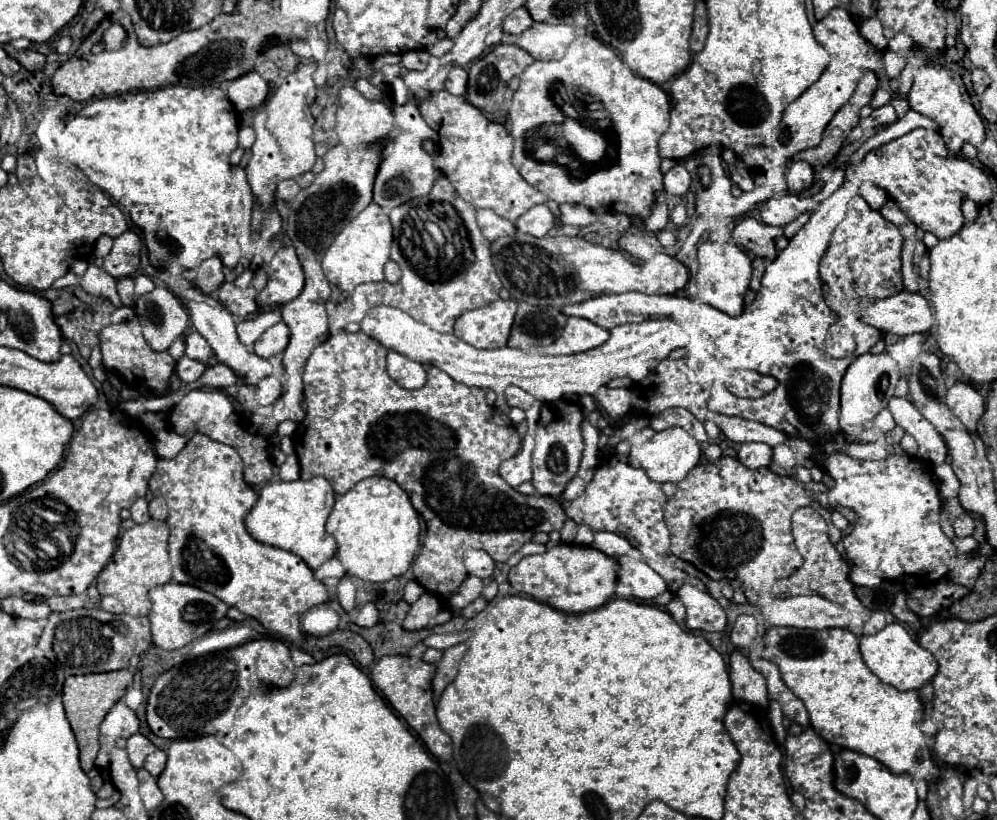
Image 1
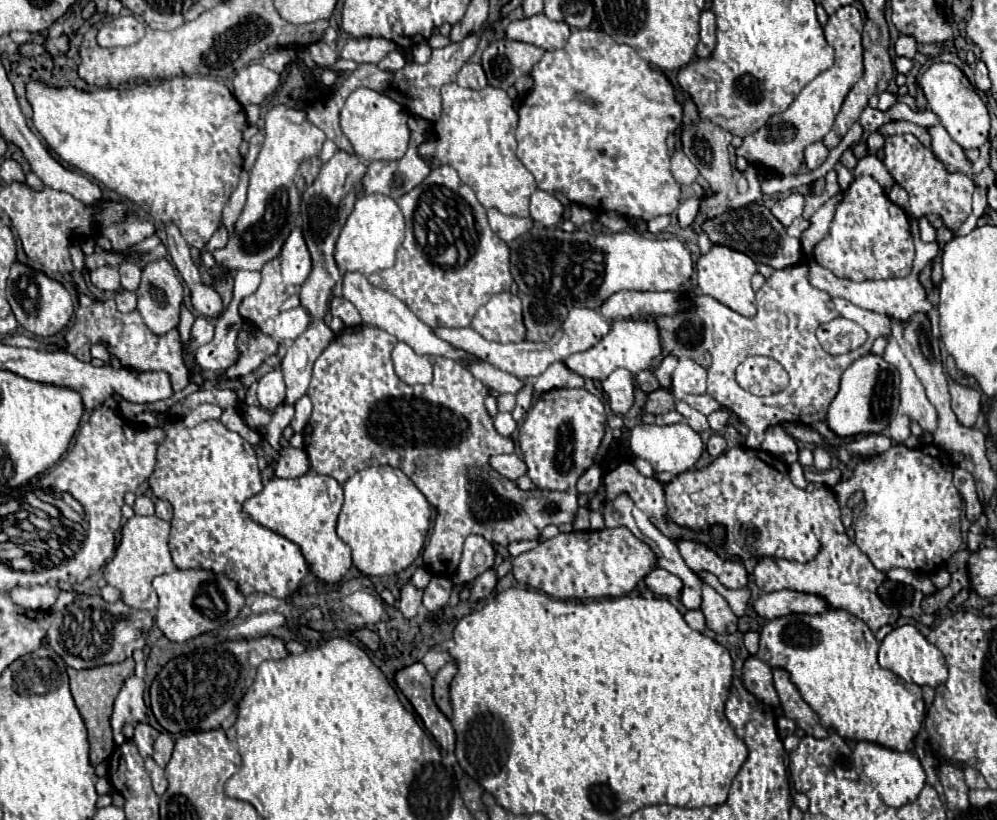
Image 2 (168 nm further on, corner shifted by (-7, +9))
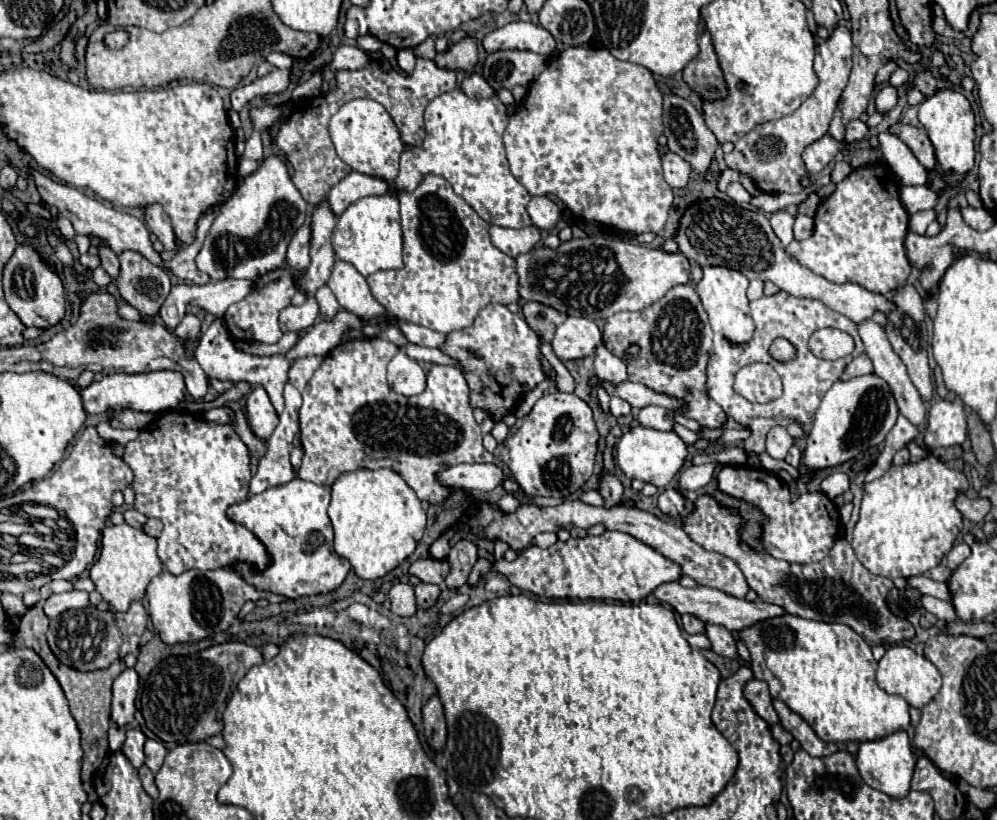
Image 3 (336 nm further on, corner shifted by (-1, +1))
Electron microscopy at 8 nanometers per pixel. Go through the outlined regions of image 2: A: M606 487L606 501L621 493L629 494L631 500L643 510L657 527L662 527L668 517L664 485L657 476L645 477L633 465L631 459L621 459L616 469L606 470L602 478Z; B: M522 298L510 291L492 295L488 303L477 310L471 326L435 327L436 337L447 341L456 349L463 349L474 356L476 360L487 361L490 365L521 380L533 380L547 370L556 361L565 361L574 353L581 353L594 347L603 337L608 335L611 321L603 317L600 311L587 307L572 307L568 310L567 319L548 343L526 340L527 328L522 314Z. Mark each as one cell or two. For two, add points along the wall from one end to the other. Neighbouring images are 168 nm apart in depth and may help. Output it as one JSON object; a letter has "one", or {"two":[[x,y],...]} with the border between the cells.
{"A":"one","B":{"two":[[471,325],[488,340],[503,343],[526,340]]}}

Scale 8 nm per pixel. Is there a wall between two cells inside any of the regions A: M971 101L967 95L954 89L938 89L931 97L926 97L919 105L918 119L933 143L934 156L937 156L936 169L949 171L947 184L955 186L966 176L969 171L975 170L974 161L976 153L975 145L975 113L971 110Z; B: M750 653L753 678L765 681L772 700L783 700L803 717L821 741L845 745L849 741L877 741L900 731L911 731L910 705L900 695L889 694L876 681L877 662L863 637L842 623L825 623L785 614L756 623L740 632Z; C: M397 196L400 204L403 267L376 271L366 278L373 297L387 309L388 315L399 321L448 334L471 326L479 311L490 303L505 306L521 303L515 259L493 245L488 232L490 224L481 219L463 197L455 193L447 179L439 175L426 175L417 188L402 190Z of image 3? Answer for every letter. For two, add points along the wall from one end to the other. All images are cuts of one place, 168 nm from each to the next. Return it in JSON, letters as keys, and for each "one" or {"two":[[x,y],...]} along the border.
{"A":"one","B":"one","C":"one"}

